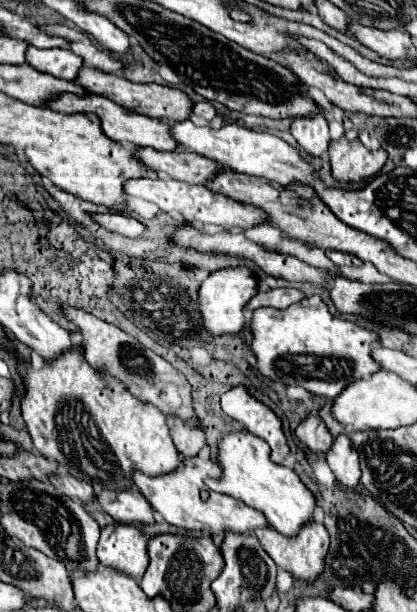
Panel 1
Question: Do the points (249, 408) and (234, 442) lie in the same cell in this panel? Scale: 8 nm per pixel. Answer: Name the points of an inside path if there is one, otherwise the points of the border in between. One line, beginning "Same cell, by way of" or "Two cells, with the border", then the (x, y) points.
Two cells, with the border (244, 430), (266, 441), (270, 447), (271, 461), (279, 465), (283, 464)

